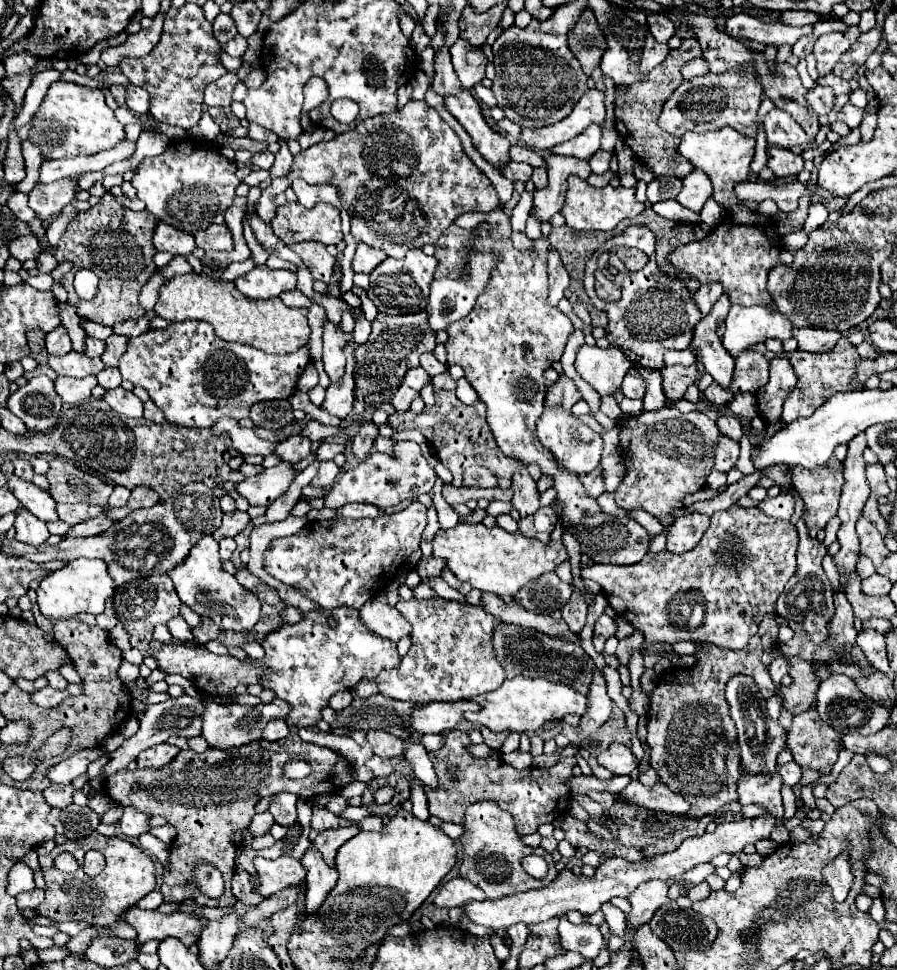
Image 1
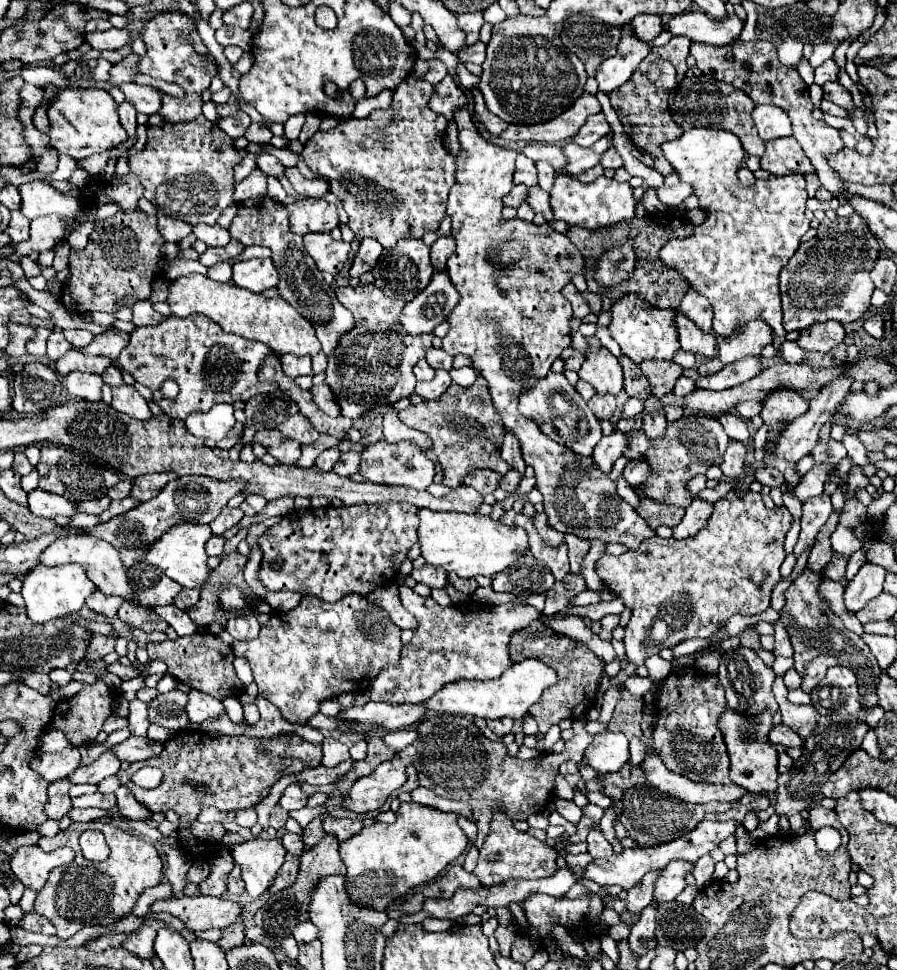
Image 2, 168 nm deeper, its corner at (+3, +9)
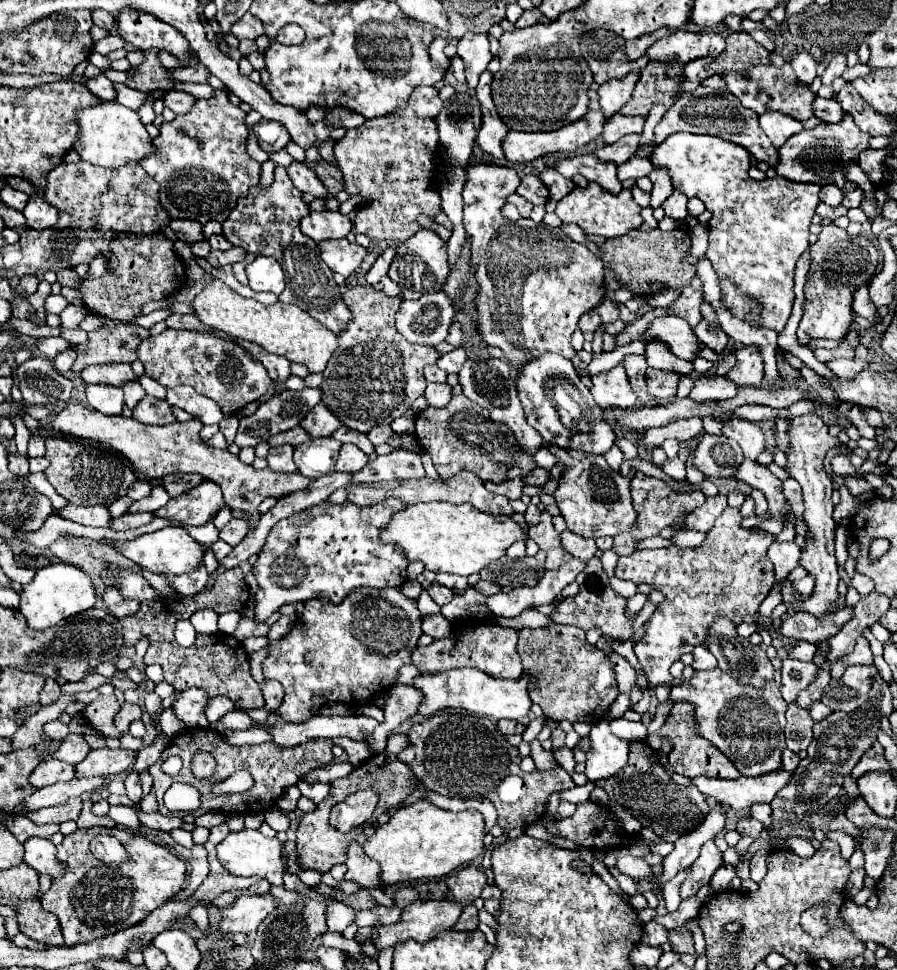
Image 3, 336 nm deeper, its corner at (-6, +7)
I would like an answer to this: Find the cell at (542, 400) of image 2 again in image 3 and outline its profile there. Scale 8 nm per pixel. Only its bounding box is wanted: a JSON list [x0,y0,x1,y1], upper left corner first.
[516,355,616,455]

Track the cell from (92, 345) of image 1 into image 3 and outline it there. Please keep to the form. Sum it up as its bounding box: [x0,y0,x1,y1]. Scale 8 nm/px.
[62,329,88,345]

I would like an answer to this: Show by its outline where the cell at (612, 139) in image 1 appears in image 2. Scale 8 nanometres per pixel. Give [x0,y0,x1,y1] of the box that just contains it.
[555,137,611,177]

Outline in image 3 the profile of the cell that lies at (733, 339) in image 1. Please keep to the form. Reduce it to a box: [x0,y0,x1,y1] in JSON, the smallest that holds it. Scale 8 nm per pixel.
[728,345,764,385]

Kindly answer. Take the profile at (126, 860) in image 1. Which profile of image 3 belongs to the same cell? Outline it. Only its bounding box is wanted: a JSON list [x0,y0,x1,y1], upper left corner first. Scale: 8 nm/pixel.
[42,829,184,945]

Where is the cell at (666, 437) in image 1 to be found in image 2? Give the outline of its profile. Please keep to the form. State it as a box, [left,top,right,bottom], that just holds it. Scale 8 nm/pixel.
[635,417,729,507]

